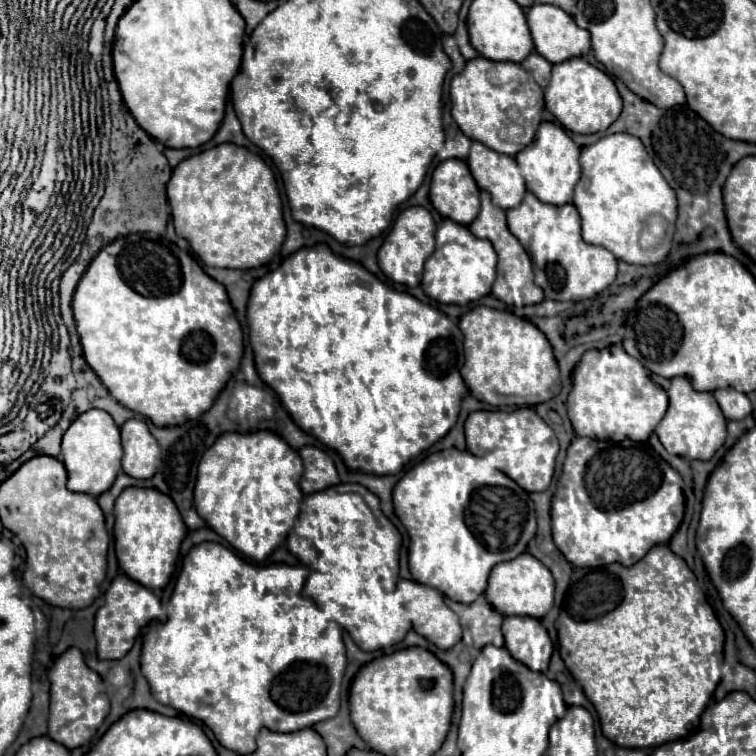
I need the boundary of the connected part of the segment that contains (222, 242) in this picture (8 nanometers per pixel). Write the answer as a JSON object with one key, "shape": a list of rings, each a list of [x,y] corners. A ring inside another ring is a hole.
{"shape":[[[222,144],[182,160],[168,182],[168,202],[176,234],[186,238],[206,266],[258,268],[280,250],[286,226],[270,166],[254,152]]]}

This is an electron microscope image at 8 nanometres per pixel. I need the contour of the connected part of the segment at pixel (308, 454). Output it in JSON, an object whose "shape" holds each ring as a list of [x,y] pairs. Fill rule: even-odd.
{"shape":[[[304,446],[300,450],[300,456],[304,460],[304,480],[306,482],[300,482],[300,488],[304,494],[320,492],[320,490],[326,490],[328,486],[340,484],[334,462],[324,450],[316,446]]]}

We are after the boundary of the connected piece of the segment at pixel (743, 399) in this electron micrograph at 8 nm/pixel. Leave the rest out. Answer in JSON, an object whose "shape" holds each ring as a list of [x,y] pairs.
{"shape":[[[724,388],[716,390],[714,396],[728,420],[742,420],[752,412],[752,404],[744,392],[738,392],[734,388]]]}

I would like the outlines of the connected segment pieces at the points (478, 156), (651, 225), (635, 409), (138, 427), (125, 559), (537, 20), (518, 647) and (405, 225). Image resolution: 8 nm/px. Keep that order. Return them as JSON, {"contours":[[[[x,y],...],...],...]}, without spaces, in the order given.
{"contours":[[[[472,142],[468,168],[480,190],[490,192],[492,202],[504,210],[518,206],[526,194],[524,178],[516,160],[508,154],[494,152],[482,142]]],[[[610,134],[600,138],[596,144],[582,148],[580,156],[582,178],[574,190],[574,206],[582,218],[582,238],[588,244],[602,246],[610,250],[618,260],[636,266],[660,264],[672,246],[674,226],[678,218],[678,200],[676,192],[668,186],[666,178],[660,174],[644,144],[632,134]]],[[[606,346],[602,350],[588,350],[572,374],[572,390],[568,394],[568,418],[574,426],[576,436],[590,436],[600,440],[620,442],[624,438],[644,442],[654,432],[656,424],[664,418],[668,410],[668,394],[664,388],[650,380],[648,370],[636,358],[626,354],[622,346]]],[[[128,420],[122,428],[122,470],[138,480],[148,480],[156,474],[160,464],[160,446],[150,434],[146,422]]],[[[126,488],[116,500],[114,516],[116,556],[122,572],[150,590],[164,588],[176,570],[180,544],[186,536],[186,526],[172,498],[154,488]]],[[[532,4],[526,18],[528,18],[528,26],[532,32],[536,52],[540,56],[548,58],[548,62],[558,64],[558,62],[564,62],[564,60],[574,58],[574,56],[586,56],[590,52],[588,30],[578,28],[574,18],[570,14],[566,14],[562,8],[552,6],[552,4]]],[[[506,616],[502,624],[502,634],[512,658],[524,662],[530,670],[548,670],[554,644],[538,618]]],[[[412,206],[412,208],[402,210],[398,214],[386,242],[382,244],[382,248],[378,252],[378,264],[380,264],[382,272],[398,284],[416,288],[420,284],[420,274],[424,272],[424,262],[428,260],[428,256],[434,250],[434,232],[436,232],[436,224],[426,208]]]]}

